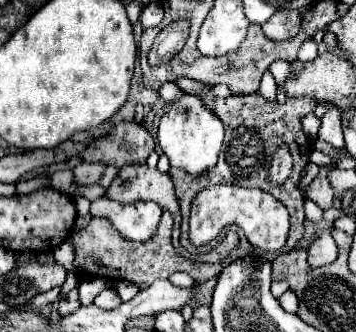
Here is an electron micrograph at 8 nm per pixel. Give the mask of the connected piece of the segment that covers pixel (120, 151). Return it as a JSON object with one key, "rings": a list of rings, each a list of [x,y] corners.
{"rings":[[[131,120],[131,122],[119,122],[119,126],[113,128],[111,136],[95,140],[85,152],[85,162],[101,162],[105,166],[121,168],[125,164],[133,162],[145,162],[147,156],[153,152],[155,140],[149,136],[143,124]]]}

